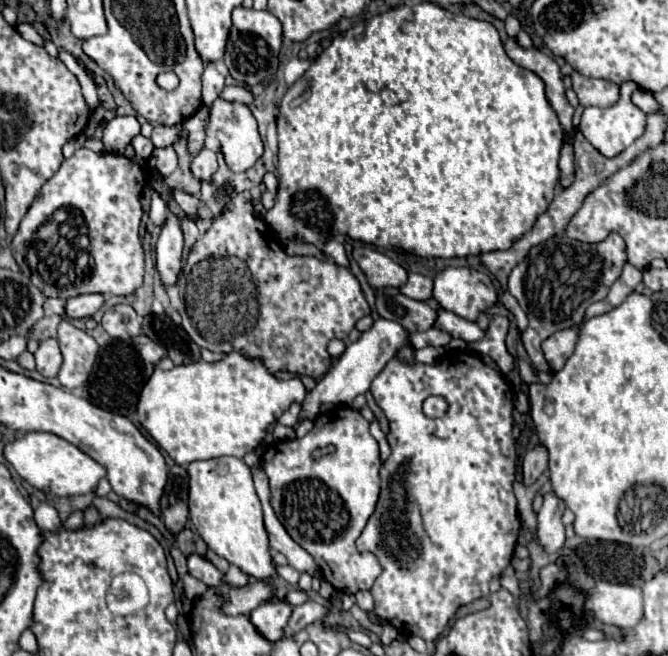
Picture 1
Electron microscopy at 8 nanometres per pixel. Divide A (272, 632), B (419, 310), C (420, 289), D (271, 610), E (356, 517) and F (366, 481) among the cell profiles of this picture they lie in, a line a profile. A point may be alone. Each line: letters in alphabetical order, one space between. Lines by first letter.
A D
B
C
E F

